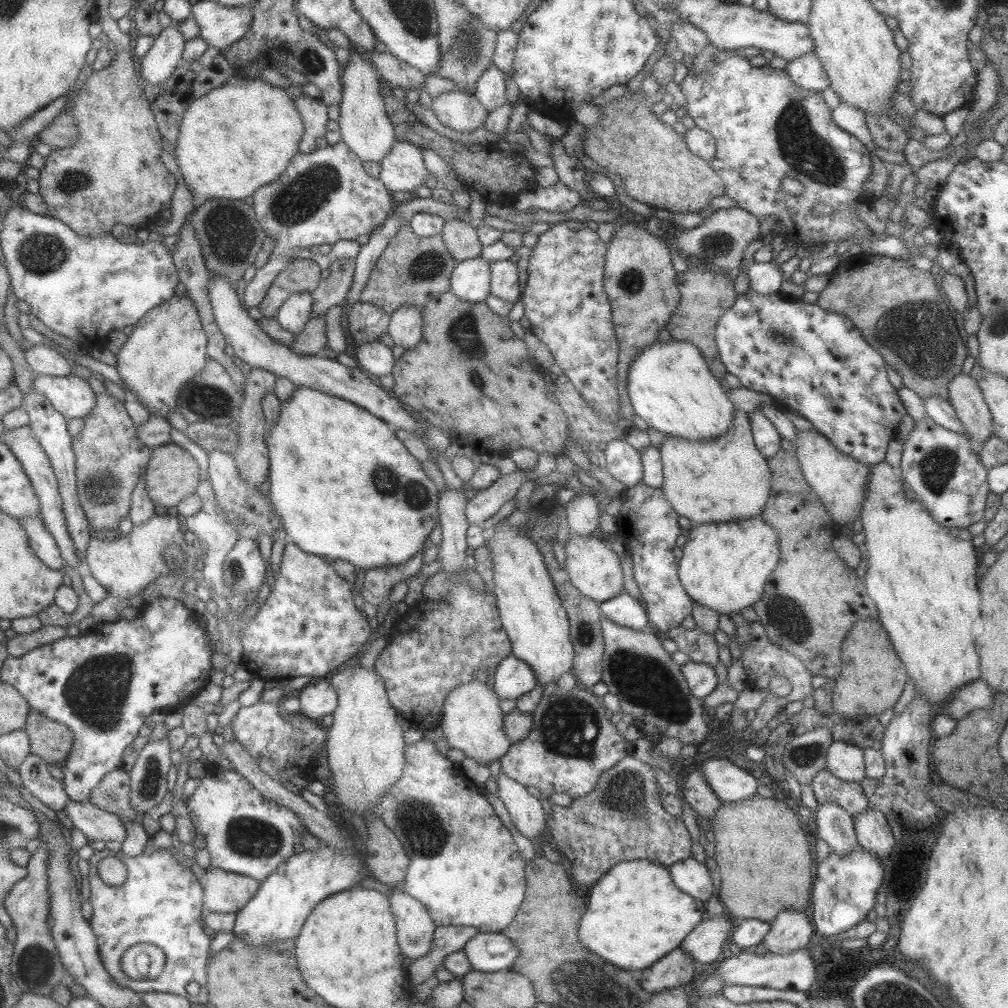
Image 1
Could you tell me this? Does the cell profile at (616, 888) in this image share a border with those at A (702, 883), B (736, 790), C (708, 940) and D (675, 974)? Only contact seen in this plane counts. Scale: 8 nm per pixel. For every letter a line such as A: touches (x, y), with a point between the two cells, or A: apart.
A: touches (680, 889)
B: apart
C: touches (687, 932)
D: touches (659, 958)

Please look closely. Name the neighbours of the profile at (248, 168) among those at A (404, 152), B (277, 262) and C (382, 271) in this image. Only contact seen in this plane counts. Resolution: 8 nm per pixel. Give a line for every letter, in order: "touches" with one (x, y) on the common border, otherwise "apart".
A: apart
B: touches (277, 176)
C: apart

